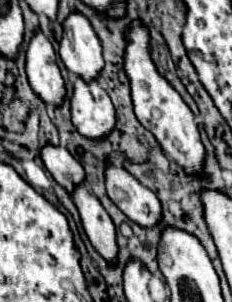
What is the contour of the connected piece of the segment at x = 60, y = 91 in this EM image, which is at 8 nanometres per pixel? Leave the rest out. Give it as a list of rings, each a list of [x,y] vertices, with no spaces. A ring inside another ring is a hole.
[[[37,30],[27,46],[27,62],[25,62],[27,78],[33,92],[43,100],[59,106],[65,96],[65,82],[57,66],[57,54],[49,42],[49,38]]]

